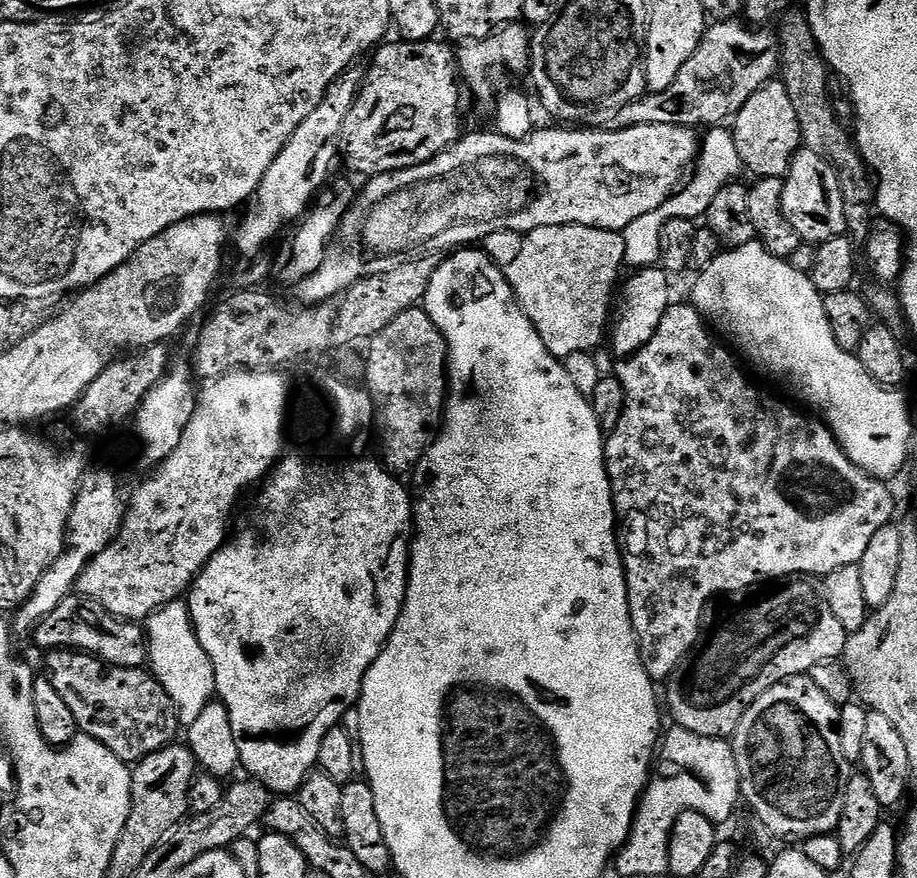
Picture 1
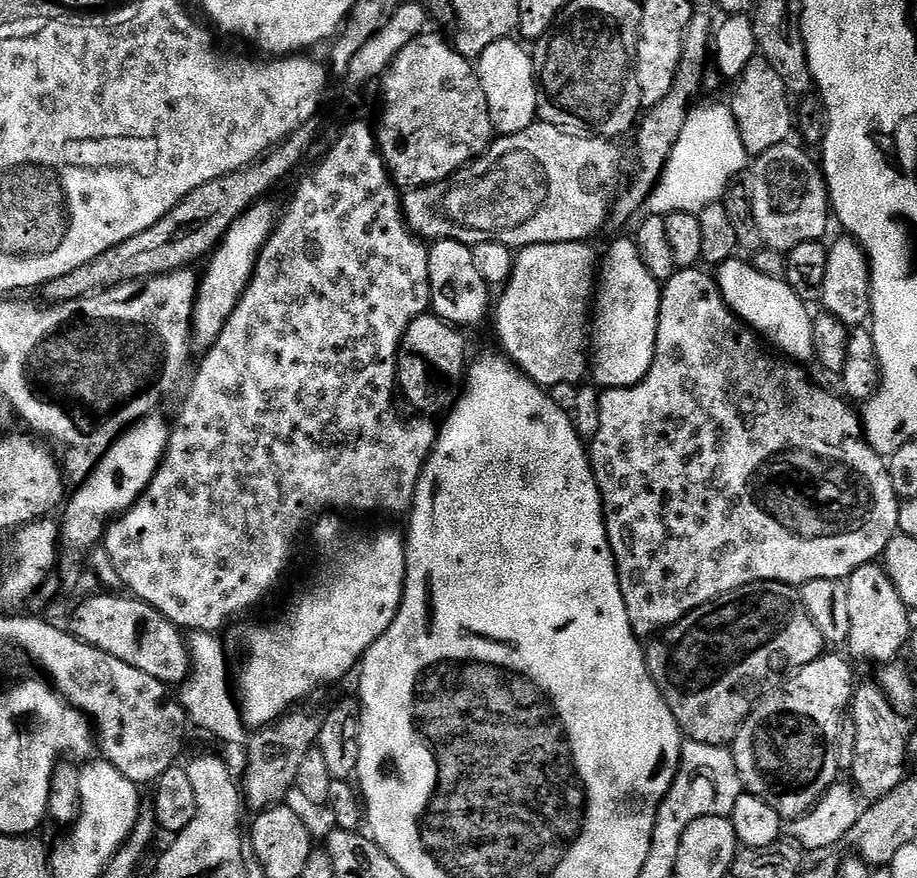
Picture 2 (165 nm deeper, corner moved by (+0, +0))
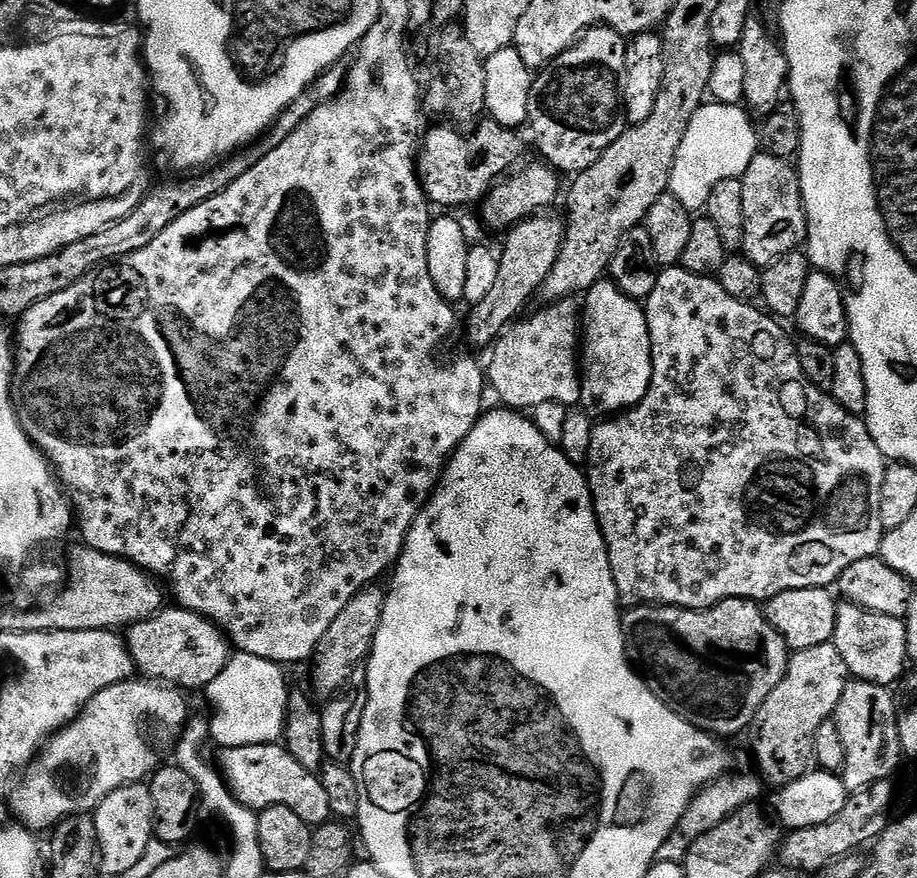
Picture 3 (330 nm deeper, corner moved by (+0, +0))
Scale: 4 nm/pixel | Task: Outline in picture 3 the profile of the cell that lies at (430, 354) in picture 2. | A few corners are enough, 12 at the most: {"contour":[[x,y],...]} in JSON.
{"contour":[[565,221],[507,229],[498,279],[471,305],[468,340],[491,349],[543,289]]}

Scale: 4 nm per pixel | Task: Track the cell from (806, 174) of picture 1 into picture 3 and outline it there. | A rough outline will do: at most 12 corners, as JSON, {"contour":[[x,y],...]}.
{"contour":[[761,151],[742,177],[743,255],[767,266],[808,239],[800,173]]}

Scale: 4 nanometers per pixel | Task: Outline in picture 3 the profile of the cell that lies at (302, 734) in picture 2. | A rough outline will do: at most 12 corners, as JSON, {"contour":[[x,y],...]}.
{"contour":[[366,587],[330,622],[310,661],[335,696],[372,655],[385,595]]}

